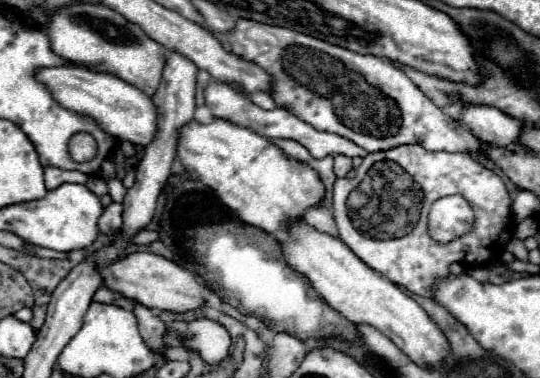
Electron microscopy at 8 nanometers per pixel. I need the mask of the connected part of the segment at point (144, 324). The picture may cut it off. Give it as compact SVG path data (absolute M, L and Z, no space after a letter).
M135 303L135 317L139 321L139 333L143 337L143 341L147 343L147 347L151 347L153 351L165 355L167 351L167 345L165 345L165 333L167 333L167 327L165 323L147 307Z

